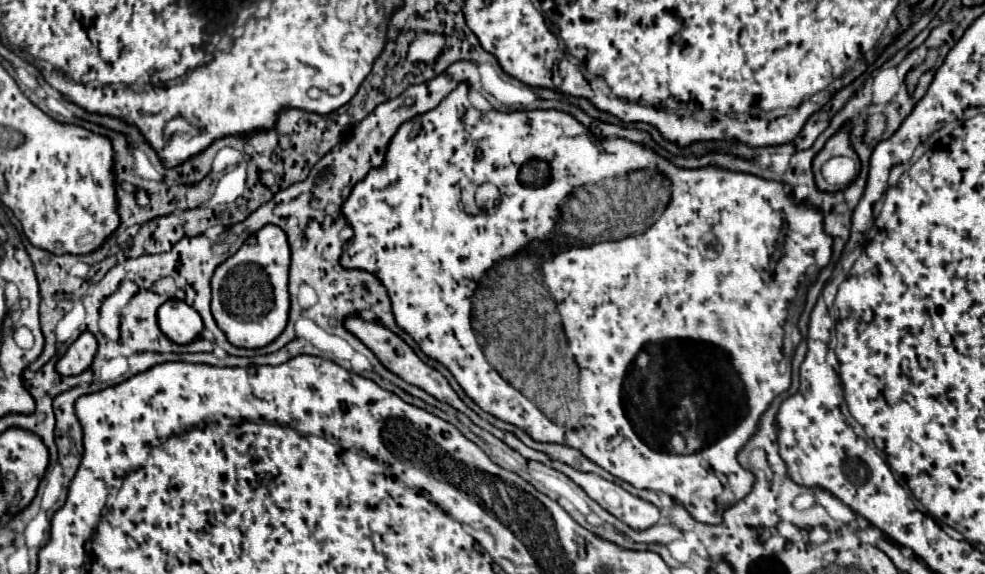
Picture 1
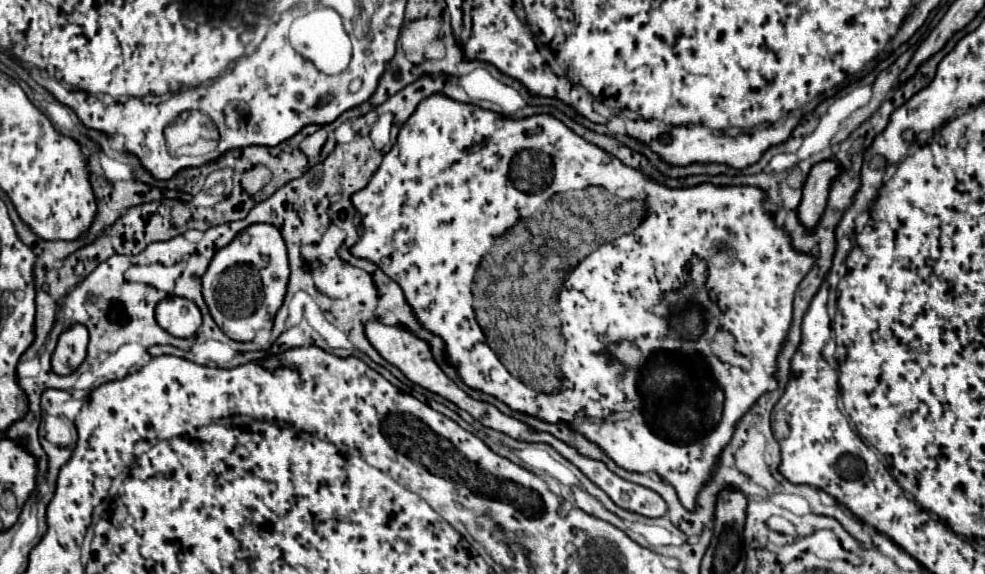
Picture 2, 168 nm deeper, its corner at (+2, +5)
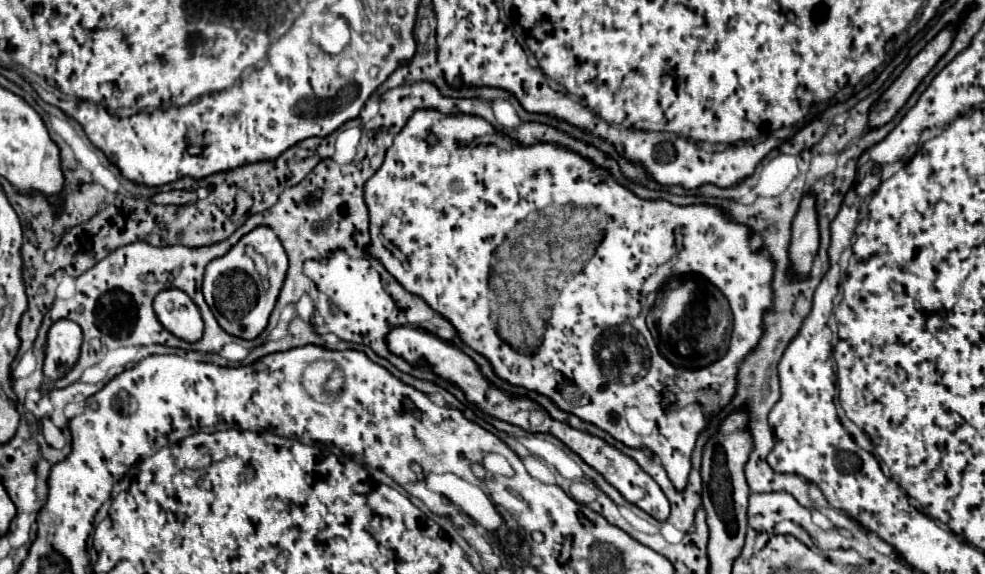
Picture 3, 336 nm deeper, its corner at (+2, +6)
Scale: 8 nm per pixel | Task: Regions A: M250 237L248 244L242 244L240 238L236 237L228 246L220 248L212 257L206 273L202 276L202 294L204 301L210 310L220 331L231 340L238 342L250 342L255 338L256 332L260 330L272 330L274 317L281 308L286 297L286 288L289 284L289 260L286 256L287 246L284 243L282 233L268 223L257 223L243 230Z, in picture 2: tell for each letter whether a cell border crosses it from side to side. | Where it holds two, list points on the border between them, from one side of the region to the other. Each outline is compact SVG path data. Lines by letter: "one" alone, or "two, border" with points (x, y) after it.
A: one

